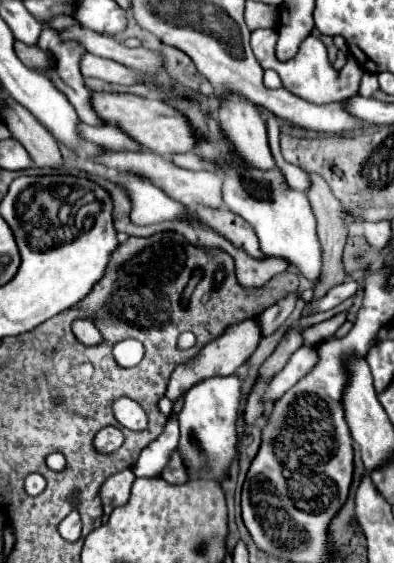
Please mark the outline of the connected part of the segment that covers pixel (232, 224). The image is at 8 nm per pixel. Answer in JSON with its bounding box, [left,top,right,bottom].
[197,206,267,258]

